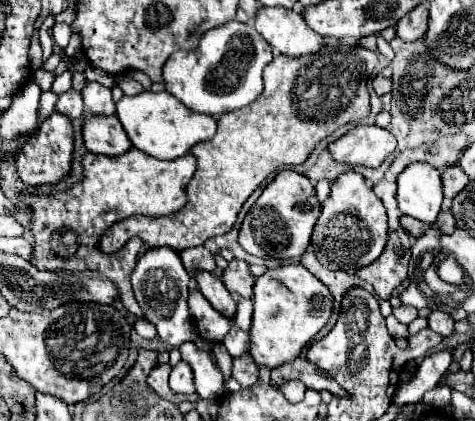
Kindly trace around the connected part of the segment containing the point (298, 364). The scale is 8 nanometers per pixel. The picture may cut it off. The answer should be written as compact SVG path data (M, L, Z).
M295 358L293 362L285 362L277 368L273 368L271 380L275 382L277 388L281 384L285 384L287 380L301 380L307 388L329 390L335 396L345 396L341 386L333 378L329 378L329 374L325 374L323 370L317 370L317 366L313 366L307 358Z

